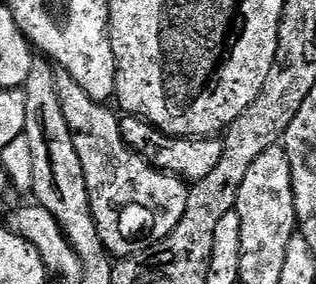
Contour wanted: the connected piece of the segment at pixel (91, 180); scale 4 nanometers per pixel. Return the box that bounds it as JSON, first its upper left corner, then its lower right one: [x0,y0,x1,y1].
[53,70,189,257]

